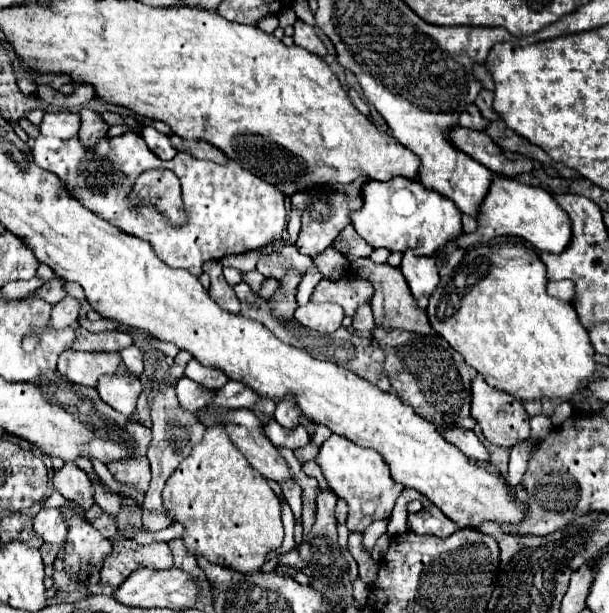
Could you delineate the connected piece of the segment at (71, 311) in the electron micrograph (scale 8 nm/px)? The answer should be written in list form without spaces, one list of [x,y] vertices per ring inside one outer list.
[[[65,297],[63,301],[59,301],[57,305],[53,305],[53,311],[51,311],[51,329],[63,329],[63,327],[69,327],[77,321],[77,315],[79,315],[79,309],[91,309],[89,303],[79,303],[77,299],[73,297]]]

